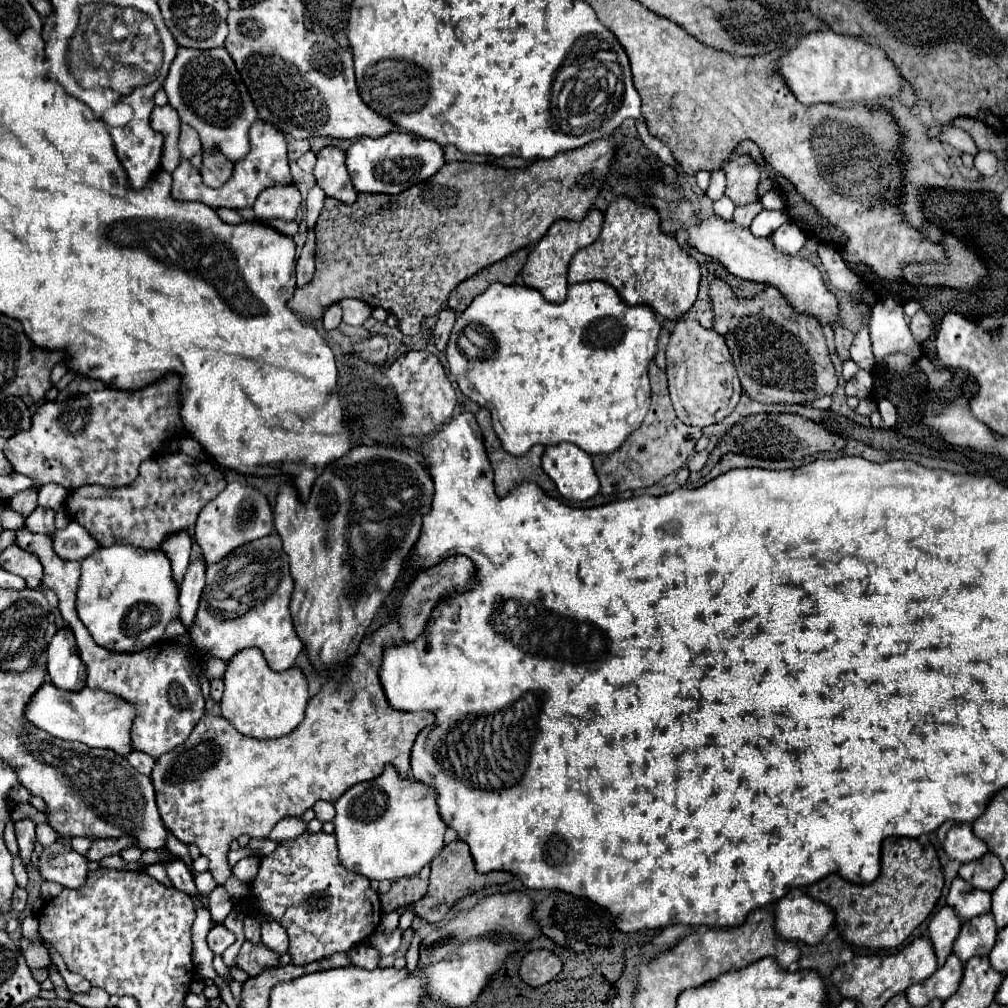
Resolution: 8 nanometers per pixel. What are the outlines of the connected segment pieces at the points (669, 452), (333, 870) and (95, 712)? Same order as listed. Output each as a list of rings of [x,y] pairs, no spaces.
[[[656,363],[650,365],[650,387],[652,387],[652,405],[648,409],[646,419],[642,425],[628,435],[624,445],[610,453],[610,455],[592,455],[596,475],[600,479],[600,493],[612,495],[626,489],[644,489],[666,475],[678,471],[684,467],[684,463],[692,457],[694,443],[700,439],[702,431],[698,427],[688,427],[682,421],[678,421],[674,407],[670,403],[668,385],[666,385],[666,373],[656,367]]]
[[[306,831],[298,839],[282,841],[270,855],[264,855],[260,859],[258,875],[250,883],[250,891],[244,897],[244,901],[246,901],[246,907],[252,907],[250,909],[252,913],[270,917],[286,929],[290,937],[288,953],[294,965],[308,965],[332,953],[352,949],[352,945],[358,945],[362,943],[362,939],[370,937],[378,929],[380,919],[382,919],[380,899],[376,891],[370,887],[370,881],[366,877],[360,877],[358,873],[344,869],[344,865],[340,865],[336,837],[324,831],[318,831],[318,833]]]
[[[44,683],[28,701],[24,709],[24,719],[52,737],[66,741],[80,741],[88,747],[112,749],[118,755],[128,755],[130,747],[130,723],[134,719],[134,709],[126,701],[112,697],[104,691],[90,691],[84,687],[78,693],[56,689],[52,683]]]

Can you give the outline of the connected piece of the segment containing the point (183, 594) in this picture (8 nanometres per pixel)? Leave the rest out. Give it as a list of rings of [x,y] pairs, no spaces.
[[[200,555],[194,563],[188,565],[184,581],[180,583],[180,619],[184,627],[190,627],[196,615],[198,599],[204,589],[204,571],[206,571],[206,561]]]

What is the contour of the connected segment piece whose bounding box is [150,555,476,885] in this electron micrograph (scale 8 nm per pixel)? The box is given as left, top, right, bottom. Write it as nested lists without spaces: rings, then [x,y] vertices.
[[[452,555],[438,565],[426,567],[416,573],[392,619],[370,637],[366,637],[346,665],[332,671],[332,675],[320,687],[318,695],[308,701],[306,717],[292,733],[278,739],[254,739],[236,731],[224,717],[206,713],[188,737],[188,741],[184,741],[170,753],[164,753],[164,757],[156,761],[150,779],[156,789],[156,803],[162,821],[182,843],[194,843],[200,847],[200,853],[210,859],[210,873],[218,885],[224,885],[224,881],[230,877],[230,865],[226,863],[226,855],[230,851],[232,839],[244,833],[254,839],[266,839],[282,817],[300,817],[320,799],[334,803],[352,785],[378,777],[388,763],[394,765],[402,777],[408,777],[414,739],[424,727],[436,723],[436,715],[396,711],[390,707],[378,677],[382,653],[390,645],[416,641],[424,633],[434,607],[446,601],[450,595],[468,589],[474,583],[474,577],[474,563],[464,555]]]

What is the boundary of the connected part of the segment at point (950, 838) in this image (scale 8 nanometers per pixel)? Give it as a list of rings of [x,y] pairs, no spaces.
[[[944,823],[938,831],[938,841],[946,855],[960,863],[978,861],[982,855],[988,853],[988,847],[972,833],[972,825],[968,823]]]

